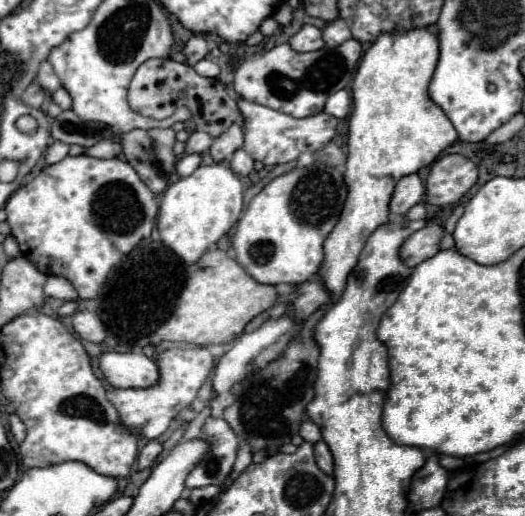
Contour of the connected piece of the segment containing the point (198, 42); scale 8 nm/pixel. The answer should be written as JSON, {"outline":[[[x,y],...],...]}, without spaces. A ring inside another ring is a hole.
{"outline":[[[191,36],[191,38],[187,40],[183,52],[185,52],[185,56],[187,56],[187,60],[189,60],[191,66],[197,64],[199,60],[203,60],[203,58],[209,54],[209,50],[207,50],[207,42],[205,42],[203,36]]]}

